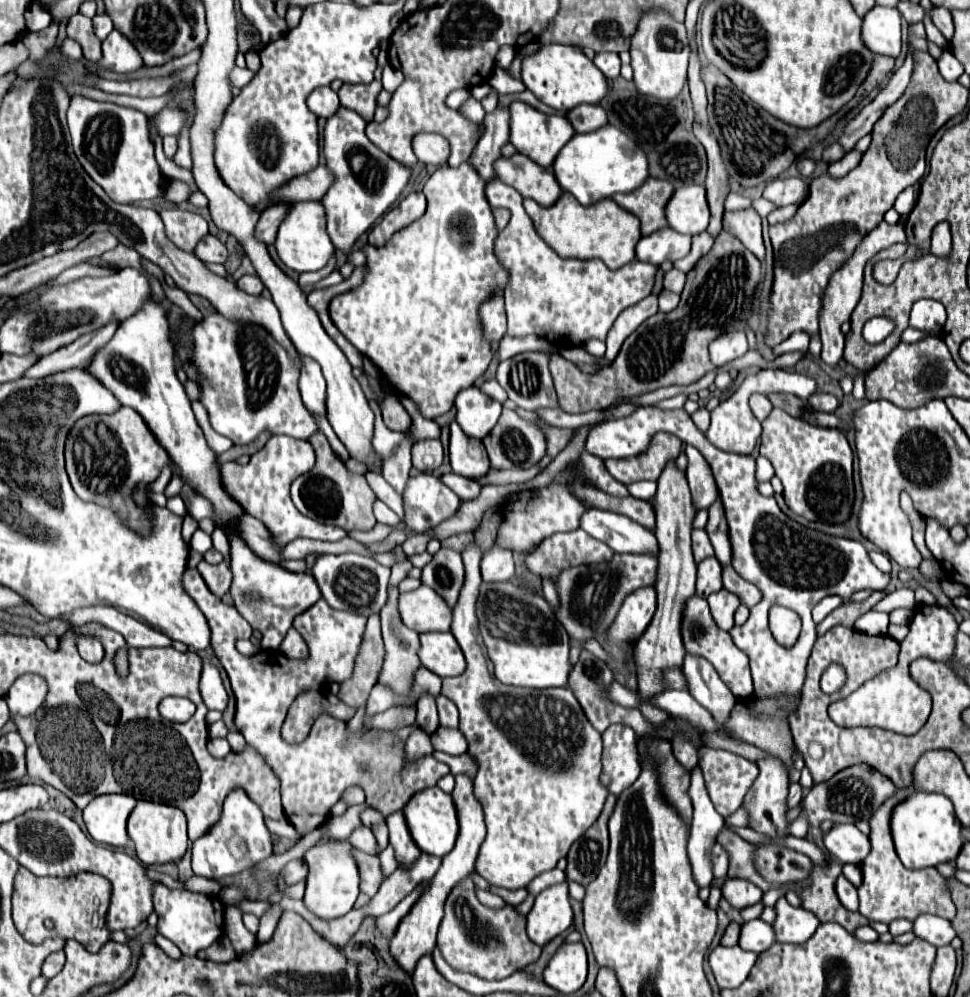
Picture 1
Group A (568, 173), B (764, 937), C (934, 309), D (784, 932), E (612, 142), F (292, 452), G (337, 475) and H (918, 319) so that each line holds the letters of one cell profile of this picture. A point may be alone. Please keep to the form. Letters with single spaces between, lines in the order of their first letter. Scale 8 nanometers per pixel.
A E
B
C H
D
F
G

